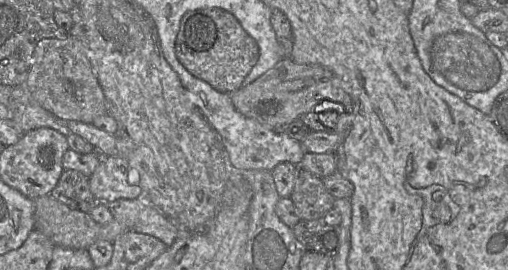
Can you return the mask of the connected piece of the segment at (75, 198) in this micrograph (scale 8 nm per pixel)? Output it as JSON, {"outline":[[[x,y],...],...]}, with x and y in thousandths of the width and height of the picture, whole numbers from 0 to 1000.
{"outline":[[[126,626],[96,722],[140,774],[167,789],[177,789],[193,748],[177,704],[175,656],[152,630]]]}

